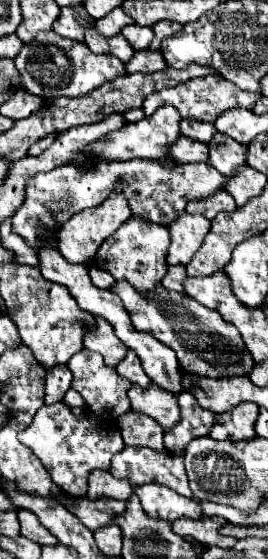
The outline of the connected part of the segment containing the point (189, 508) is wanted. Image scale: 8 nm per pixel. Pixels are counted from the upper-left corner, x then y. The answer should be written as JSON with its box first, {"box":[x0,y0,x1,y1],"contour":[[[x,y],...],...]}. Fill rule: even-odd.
{"box":[134,483,202,523],"contour":[[[148,483],[144,487],[134,487],[134,493],[140,497],[140,503],[144,511],[150,517],[164,519],[168,523],[174,523],[180,517],[200,519],[202,509],[196,499],[188,499],[178,495],[176,491],[168,487],[160,487],[156,483]]]}

